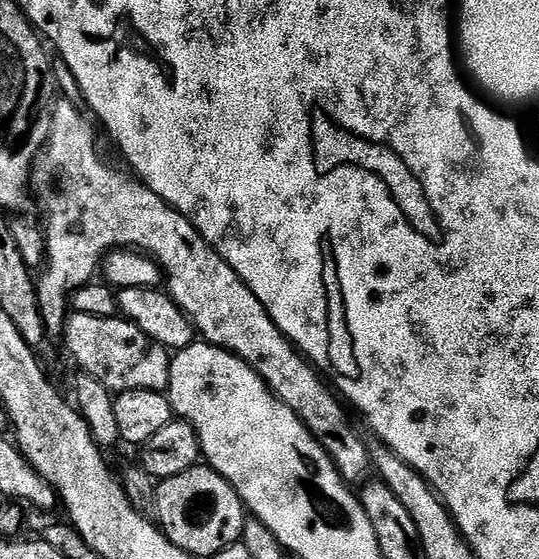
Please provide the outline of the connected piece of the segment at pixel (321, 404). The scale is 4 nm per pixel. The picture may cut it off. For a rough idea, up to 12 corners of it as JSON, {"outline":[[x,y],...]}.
{"outline":[[55,104],[30,175],[47,335],[123,248],[242,358],[342,481],[372,470],[323,375],[180,211]]}

